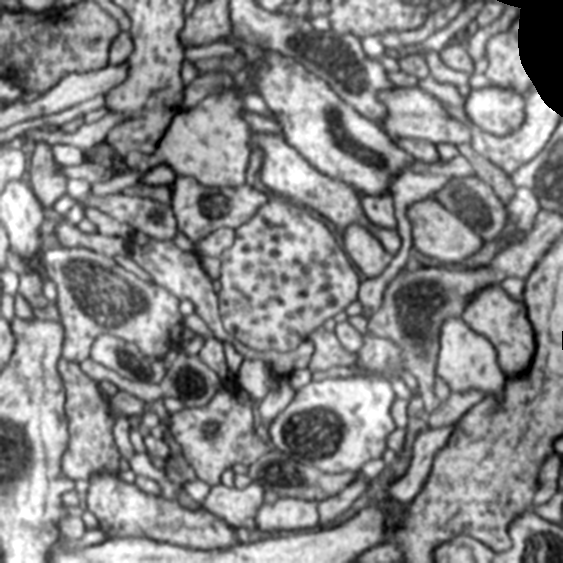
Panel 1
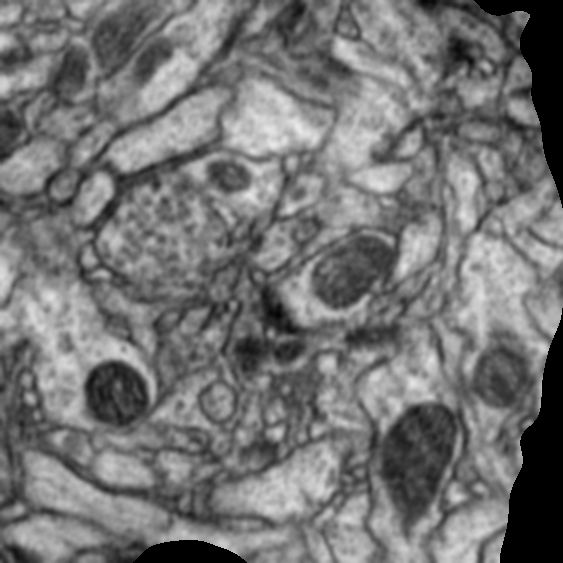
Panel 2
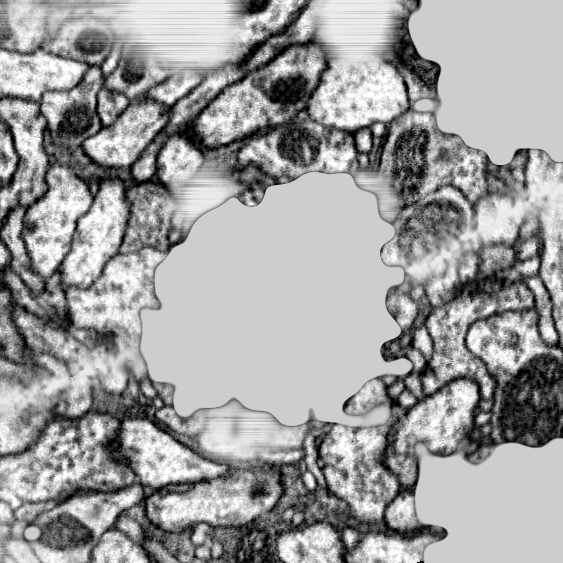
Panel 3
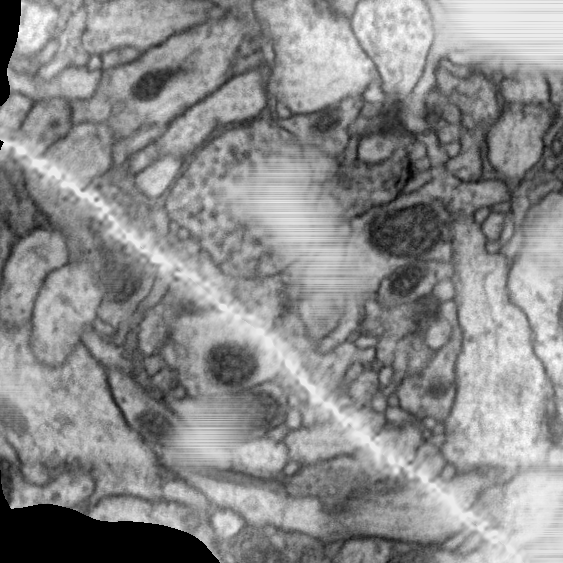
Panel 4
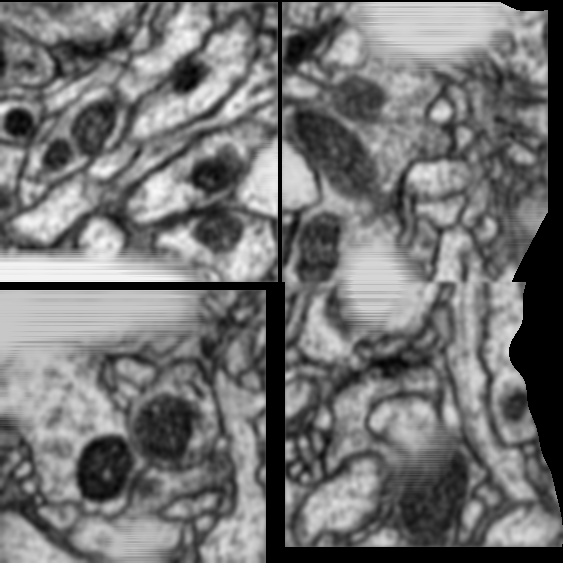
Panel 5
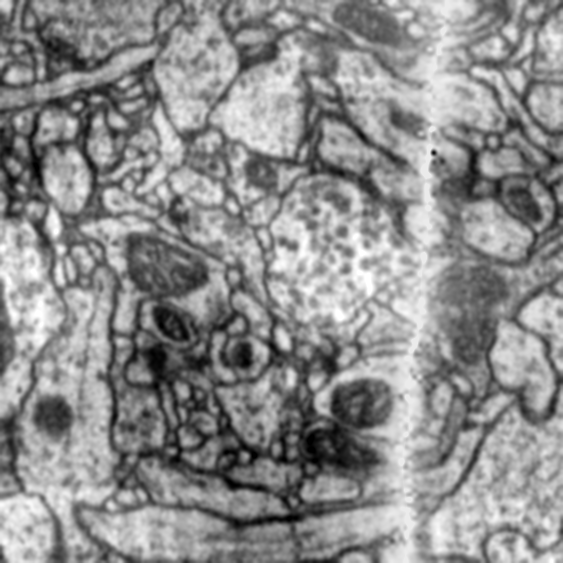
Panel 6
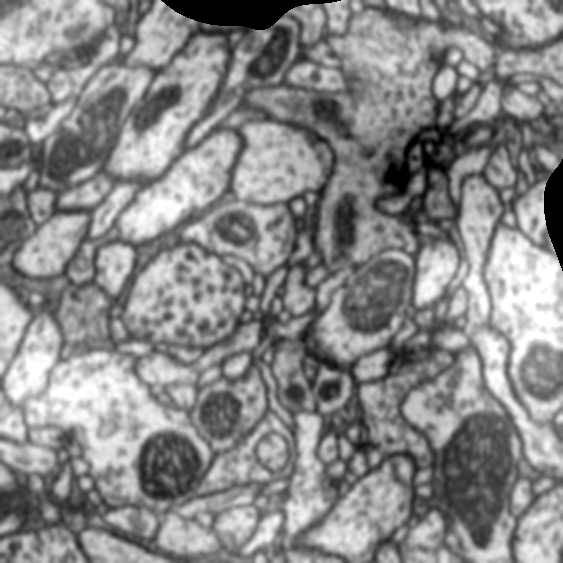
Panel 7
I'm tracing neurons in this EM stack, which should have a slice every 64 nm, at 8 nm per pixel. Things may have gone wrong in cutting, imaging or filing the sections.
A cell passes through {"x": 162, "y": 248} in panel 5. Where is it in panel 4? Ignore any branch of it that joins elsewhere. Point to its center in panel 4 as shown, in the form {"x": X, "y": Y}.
{"x": 329, "y": 128}

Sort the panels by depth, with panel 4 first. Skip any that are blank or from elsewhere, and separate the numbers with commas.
4, 6, 1, 2, 7, 3, 5

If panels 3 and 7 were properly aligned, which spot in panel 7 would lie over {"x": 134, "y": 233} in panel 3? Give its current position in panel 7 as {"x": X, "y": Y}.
{"x": 79, "y": 333}

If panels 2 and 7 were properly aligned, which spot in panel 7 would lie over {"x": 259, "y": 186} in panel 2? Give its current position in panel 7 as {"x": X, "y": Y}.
{"x": 272, "y": 231}

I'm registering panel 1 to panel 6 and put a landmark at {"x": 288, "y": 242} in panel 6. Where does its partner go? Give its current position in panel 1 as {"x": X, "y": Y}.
{"x": 238, "y": 270}

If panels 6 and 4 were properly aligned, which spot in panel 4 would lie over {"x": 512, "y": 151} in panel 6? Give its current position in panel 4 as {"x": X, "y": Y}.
{"x": 73, "y": 71}

